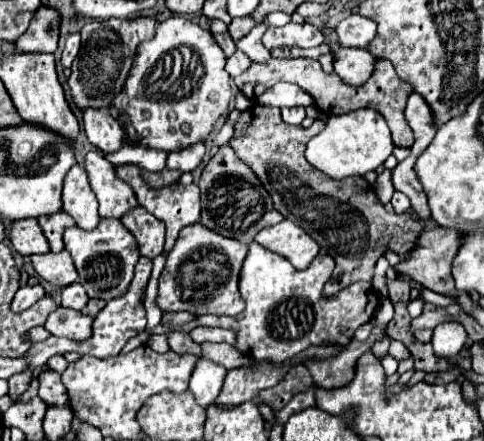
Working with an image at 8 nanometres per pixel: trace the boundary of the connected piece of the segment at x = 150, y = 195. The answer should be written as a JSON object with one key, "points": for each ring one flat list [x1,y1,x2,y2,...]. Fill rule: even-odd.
{"points":[[118,164,114,166,114,172,120,180,128,182,136,196,138,196,138,202,142,208,146,208,150,214,154,214,158,220,162,220,166,224,166,246,164,246,164,256,172,250,172,246,176,244,176,238,178,238,178,232,190,224,196,224,200,222,200,188,196,184,190,184,190,186,182,186,178,182,172,182,168,186,162,186,162,188,152,188,146,184,146,180,142,178,142,170,134,164]]}

